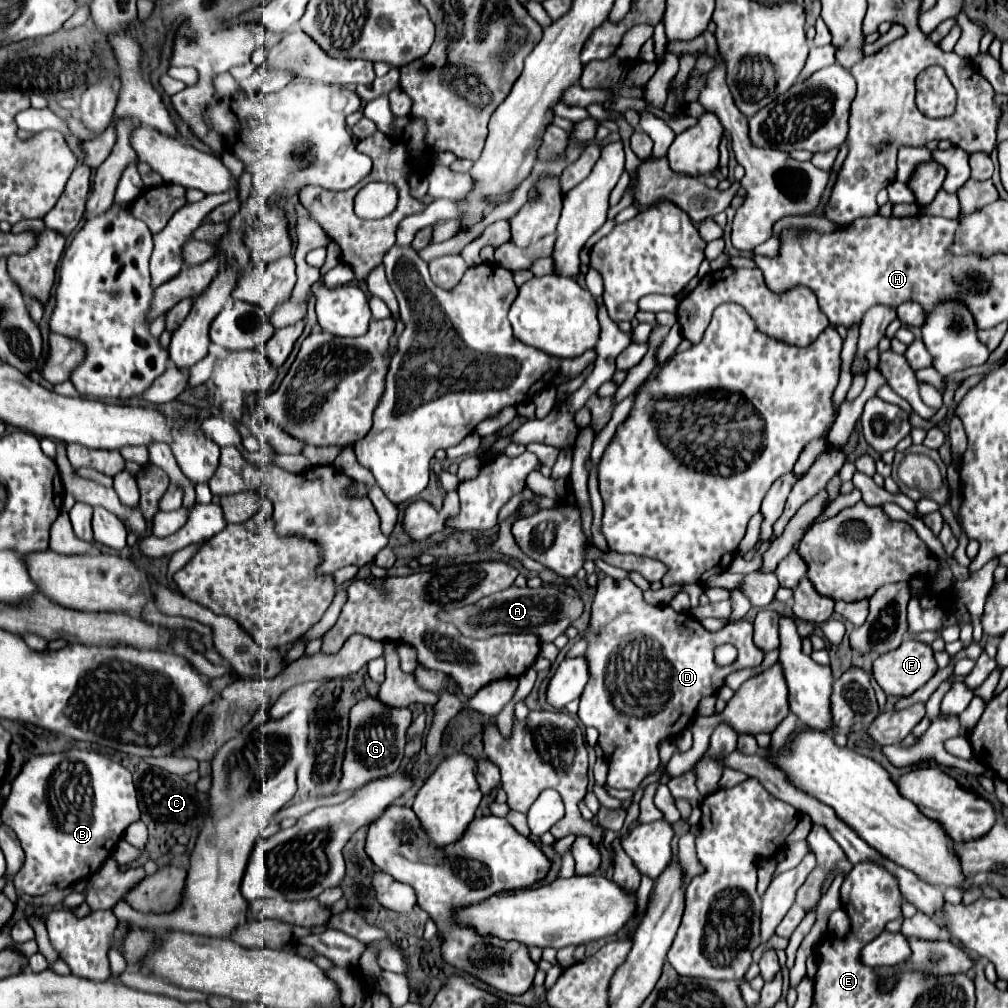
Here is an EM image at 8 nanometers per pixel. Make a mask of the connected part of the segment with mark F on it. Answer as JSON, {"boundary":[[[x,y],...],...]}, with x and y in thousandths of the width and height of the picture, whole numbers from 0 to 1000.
{"boundary":[[[898,635],[888,647],[866,657],[866,671],[880,690],[904,690],[930,667],[926,643],[918,637]]]}

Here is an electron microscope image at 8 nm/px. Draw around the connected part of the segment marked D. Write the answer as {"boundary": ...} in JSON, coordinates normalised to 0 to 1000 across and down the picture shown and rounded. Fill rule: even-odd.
{"boundary":[[[598,571],[592,575],[590,591],[586,599],[586,615],[578,627],[582,635],[580,653],[584,659],[584,677],[574,694],[574,714],[578,720],[588,720],[594,726],[594,738],[604,754],[602,778],[614,784],[630,784],[640,770],[654,760],[654,736],[662,730],[672,730],[684,720],[684,714],[691,706],[691,698],[699,690],[711,688],[719,679],[721,669],[735,661],[751,661],[759,647],[747,639],[747,619],[741,615],[729,615],[711,627],[701,627],[682,607],[670,607],[662,601],[648,601],[638,595],[636,583],[626,575],[608,575]],[[713,639],[727,639],[733,645],[731,657],[721,663],[713,663],[707,657],[707,645]]]}

